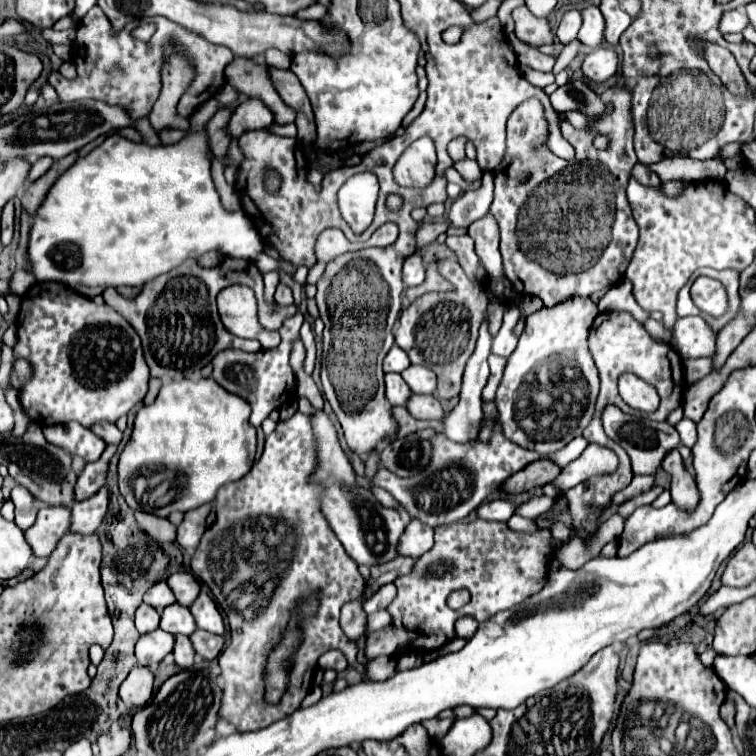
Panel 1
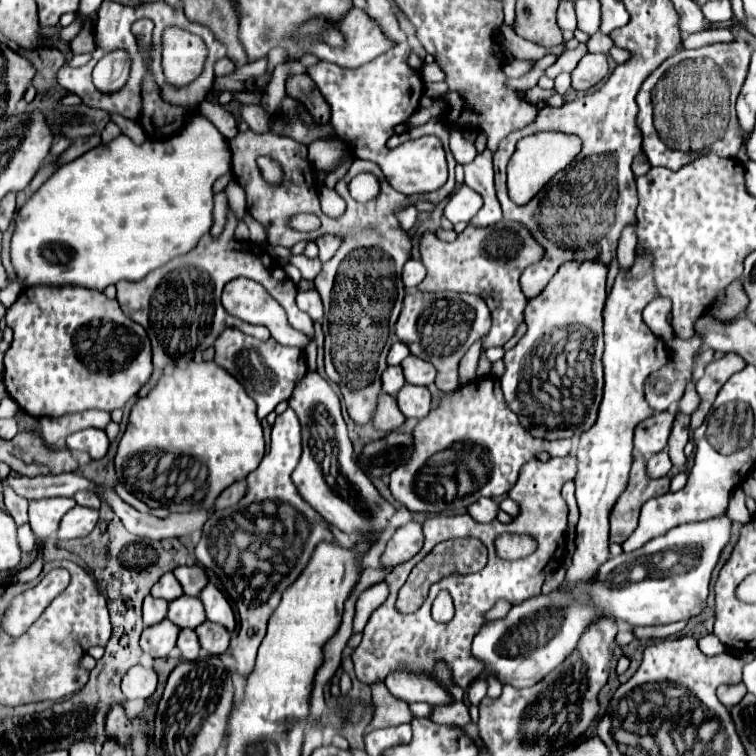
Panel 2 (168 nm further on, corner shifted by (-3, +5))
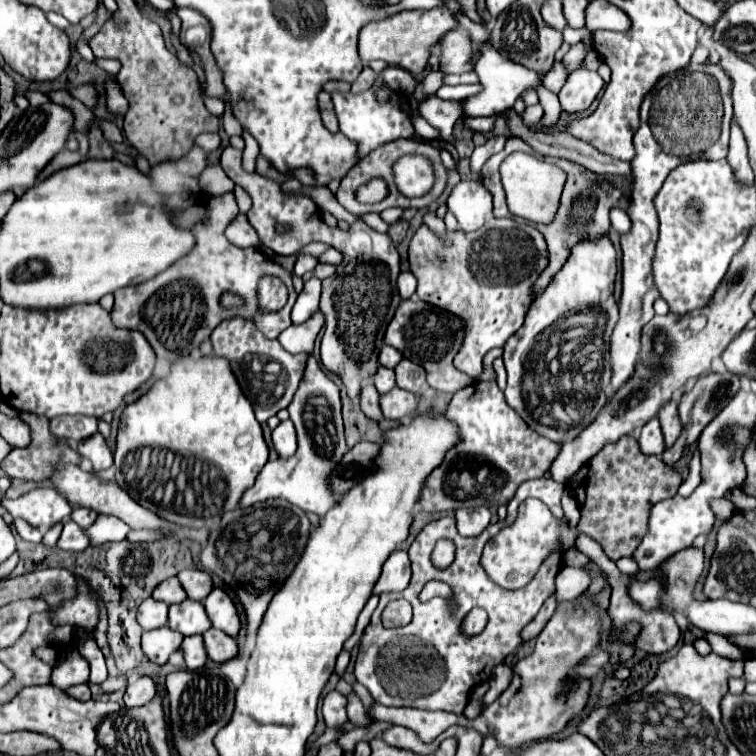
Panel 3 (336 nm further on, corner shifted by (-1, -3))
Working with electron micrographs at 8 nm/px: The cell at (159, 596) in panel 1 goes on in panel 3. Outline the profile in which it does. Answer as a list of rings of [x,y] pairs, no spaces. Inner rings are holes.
[[[170,577],[168,581],[162,581],[162,583],[154,589],[152,597],[154,597],[156,601],[164,601],[164,603],[172,605],[172,603],[184,601],[184,599],[186,599],[186,591],[182,589],[182,585],[180,585],[180,581],[178,581],[176,577]]]

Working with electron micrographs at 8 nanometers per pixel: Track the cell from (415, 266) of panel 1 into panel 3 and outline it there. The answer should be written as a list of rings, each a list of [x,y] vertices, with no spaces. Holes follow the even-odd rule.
[[[402,271],[398,277],[398,291],[402,299],[410,299],[416,291],[416,277],[412,275],[412,271]]]

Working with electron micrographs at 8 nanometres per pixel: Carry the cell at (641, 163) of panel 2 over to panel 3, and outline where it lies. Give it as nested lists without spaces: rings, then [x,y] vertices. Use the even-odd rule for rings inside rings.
[[[506,111],[506,113],[502,113],[502,117],[506,117],[510,121],[510,131],[516,137],[522,137],[540,155],[552,155],[552,157],[564,157],[564,159],[576,161],[576,163],[584,165],[586,169],[592,169],[594,173],[632,177],[632,163],[602,155],[592,145],[578,141],[574,137],[568,137],[568,133],[530,131],[528,127],[522,125],[522,119],[514,111]]]

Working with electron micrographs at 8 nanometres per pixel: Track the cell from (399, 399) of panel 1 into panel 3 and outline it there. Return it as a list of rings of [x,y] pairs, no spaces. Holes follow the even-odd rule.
[[[378,367],[378,373],[374,375],[374,387],[378,389],[380,395],[392,391],[396,387],[396,375],[394,375],[394,371]]]

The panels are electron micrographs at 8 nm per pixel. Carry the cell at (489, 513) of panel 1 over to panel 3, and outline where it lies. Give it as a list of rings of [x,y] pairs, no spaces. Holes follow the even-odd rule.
[[[480,507],[480,509],[458,509],[456,511],[456,523],[458,523],[458,533],[462,537],[476,537],[488,527],[490,511],[484,507]]]

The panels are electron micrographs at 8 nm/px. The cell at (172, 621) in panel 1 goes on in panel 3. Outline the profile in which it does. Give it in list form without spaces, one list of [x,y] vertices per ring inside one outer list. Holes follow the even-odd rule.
[[[186,599],[186,601],[170,607],[168,627],[182,635],[198,635],[198,633],[208,631],[212,627],[212,623],[200,601]]]

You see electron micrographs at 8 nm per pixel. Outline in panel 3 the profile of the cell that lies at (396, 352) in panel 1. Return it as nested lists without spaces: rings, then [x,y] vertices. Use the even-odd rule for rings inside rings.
[[[388,345],[382,347],[382,351],[380,351],[380,365],[382,365],[382,367],[394,369],[394,367],[400,363],[400,359],[402,359],[402,355],[398,353],[398,349],[388,347]]]

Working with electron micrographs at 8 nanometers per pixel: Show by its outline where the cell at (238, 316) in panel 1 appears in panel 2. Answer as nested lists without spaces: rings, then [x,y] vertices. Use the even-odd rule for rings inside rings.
[[[234,279],[234,281],[230,281],[230,283],[224,287],[224,293],[222,293],[222,305],[224,305],[224,309],[226,309],[230,315],[234,315],[234,317],[238,317],[238,319],[242,319],[242,321],[248,321],[248,323],[254,323],[254,325],[266,325],[266,327],[270,329],[270,335],[272,335],[278,343],[282,343],[282,345],[290,345],[290,347],[300,347],[300,349],[304,349],[304,347],[312,341],[308,335],[304,335],[302,331],[294,329],[294,327],[288,323],[286,313],[284,313],[284,309],[280,307],[280,303],[274,301],[274,299],[266,293],[266,289],[264,289],[260,283],[256,283],[256,281],[250,281],[250,279]]]

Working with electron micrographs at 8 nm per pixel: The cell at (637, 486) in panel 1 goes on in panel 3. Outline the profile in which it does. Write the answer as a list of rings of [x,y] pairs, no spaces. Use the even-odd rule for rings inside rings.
[[[726,371],[726,373],[708,373],[708,375],[698,377],[696,385],[694,385],[688,393],[682,395],[680,405],[678,405],[678,413],[680,413],[680,421],[682,421],[682,435],[680,435],[680,439],[676,441],[676,445],[674,445],[672,449],[666,449],[666,451],[662,453],[660,459],[662,459],[666,465],[672,467],[672,465],[682,457],[682,449],[688,447],[688,445],[692,445],[692,443],[696,443],[696,439],[700,437],[700,433],[702,433],[702,429],[708,425],[708,421],[712,421],[712,417],[716,417],[716,413],[718,413],[720,409],[724,409],[724,405],[736,395],[738,389],[740,389],[740,379],[738,379],[738,375],[728,373],[728,371]]]

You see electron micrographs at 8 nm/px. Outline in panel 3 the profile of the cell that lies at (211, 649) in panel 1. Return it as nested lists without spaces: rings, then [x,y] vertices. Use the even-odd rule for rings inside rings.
[[[208,629],[206,633],[202,633],[202,637],[204,637],[208,659],[212,659],[216,663],[224,663],[224,661],[230,661],[232,657],[236,657],[238,645],[236,645],[234,637],[228,637],[224,631]]]

